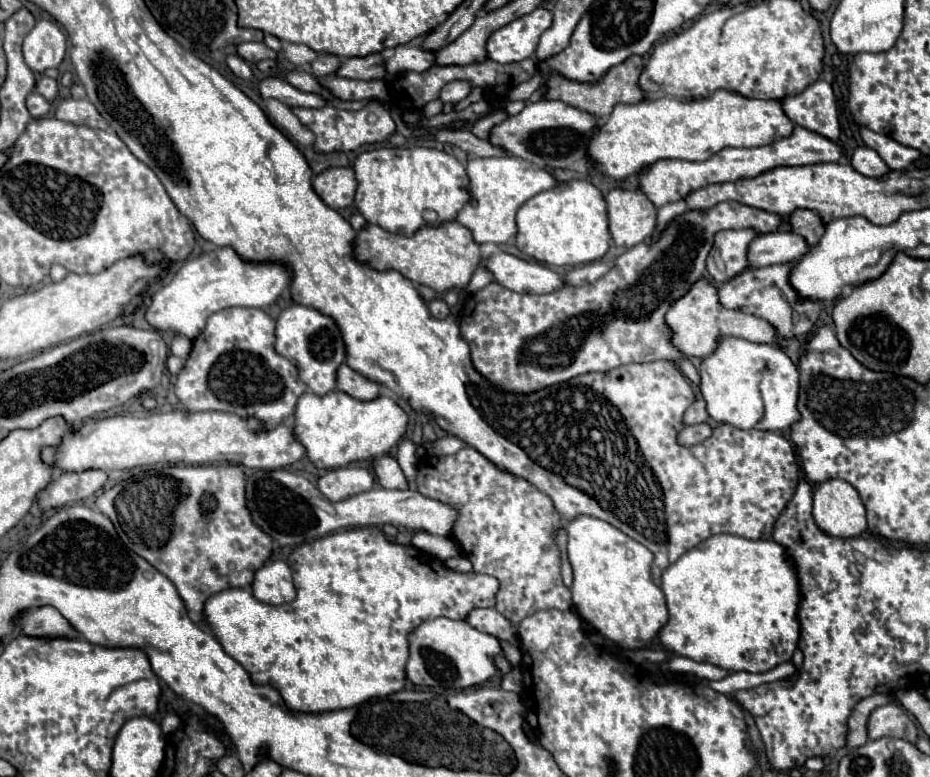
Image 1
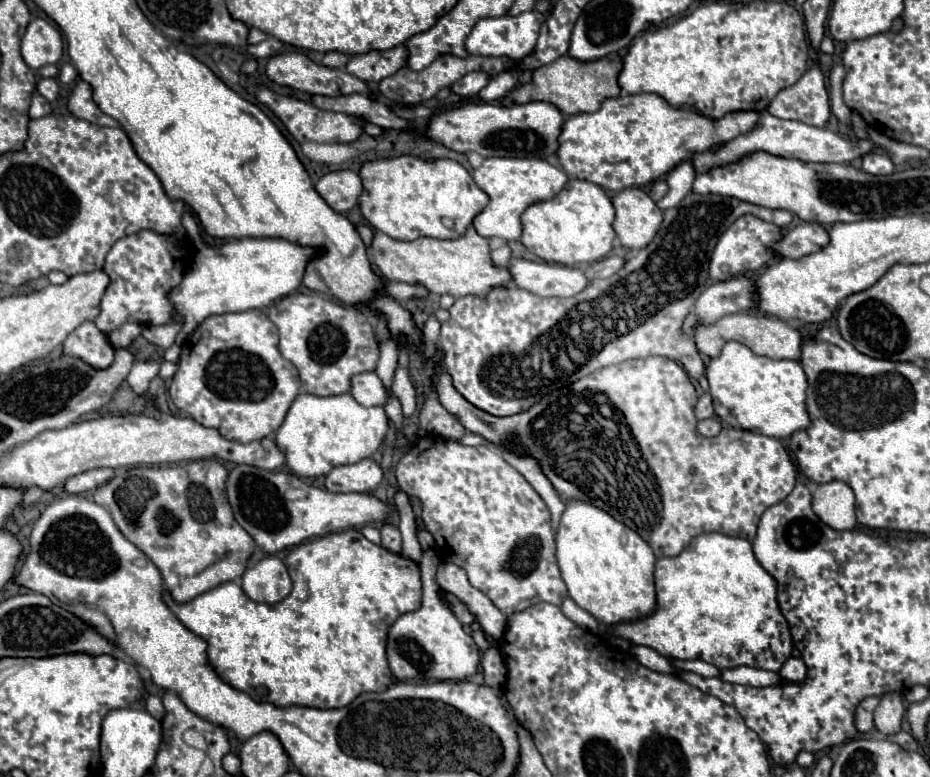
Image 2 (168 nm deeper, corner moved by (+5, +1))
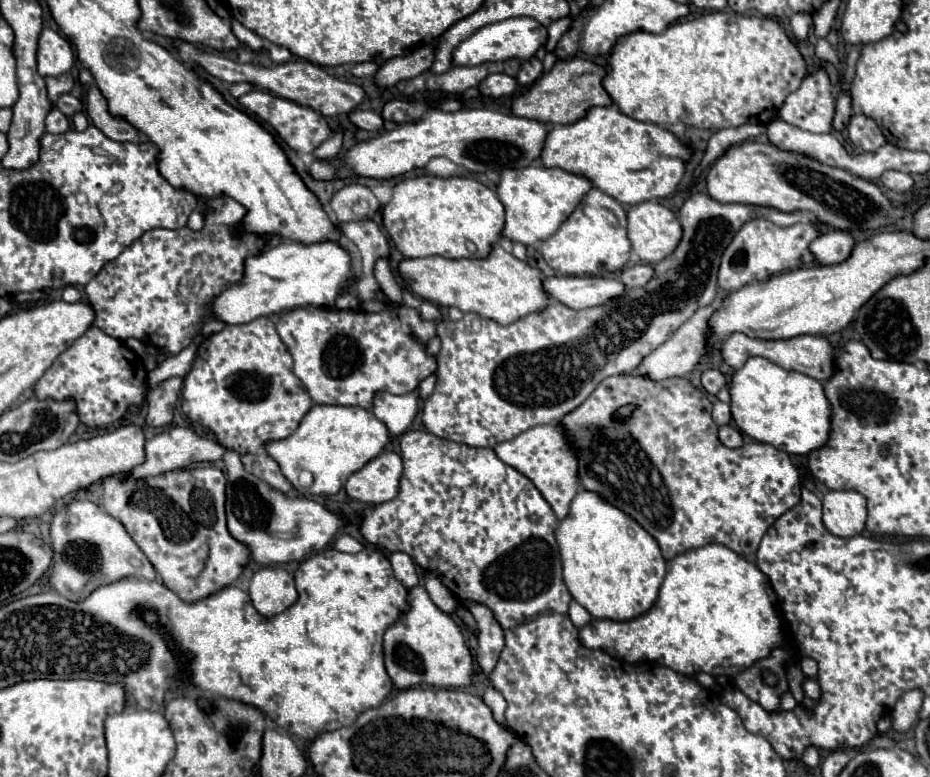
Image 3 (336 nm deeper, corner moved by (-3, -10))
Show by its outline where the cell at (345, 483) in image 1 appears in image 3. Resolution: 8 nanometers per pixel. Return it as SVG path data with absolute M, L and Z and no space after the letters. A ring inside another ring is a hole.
M384 451L360 471L348 477L344 489L350 499L362 503L386 503L398 495L398 481L402 475L402 459L396 453Z

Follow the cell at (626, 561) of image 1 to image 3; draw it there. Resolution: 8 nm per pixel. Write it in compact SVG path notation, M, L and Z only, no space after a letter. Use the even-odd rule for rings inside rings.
M578 491L568 517L556 529L556 541L564 565L564 583L594 619L632 621L650 611L666 575L656 541L620 509L600 501L596 493Z

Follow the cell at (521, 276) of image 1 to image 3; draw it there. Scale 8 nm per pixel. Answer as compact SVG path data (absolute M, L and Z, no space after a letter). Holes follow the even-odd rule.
M548 277L544 291L570 309L588 309L624 293L624 285L608 277Z

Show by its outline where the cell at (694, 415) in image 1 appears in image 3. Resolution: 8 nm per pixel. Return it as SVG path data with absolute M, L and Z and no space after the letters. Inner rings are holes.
M714 403L714 409L712 409L712 419L714 423L720 427L720 425L728 425L730 423L730 405L728 403Z

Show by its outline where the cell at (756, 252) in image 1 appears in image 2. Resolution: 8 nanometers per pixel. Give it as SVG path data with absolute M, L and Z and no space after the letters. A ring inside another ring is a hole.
M800 224L784 234L780 242L774 244L774 252L782 258L802 258L828 244L828 230L820 224Z

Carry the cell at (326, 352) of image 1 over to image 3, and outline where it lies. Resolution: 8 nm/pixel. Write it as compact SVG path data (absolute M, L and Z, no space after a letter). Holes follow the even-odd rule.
M388 305L382 313L352 313L340 309L300 307L280 315L276 331L294 359L294 375L304 383L314 403L324 405L356 405L362 409L372 407L376 391L388 391L394 395L410 393L418 383L436 371L436 359L426 355L426 343L436 333L436 321L422 321L418 313L406 305L392 309Z

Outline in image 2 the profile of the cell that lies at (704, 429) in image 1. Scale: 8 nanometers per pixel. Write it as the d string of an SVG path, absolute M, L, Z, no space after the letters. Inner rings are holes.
M708 418L704 422L698 422L698 432L702 436L718 436L722 430L722 424L720 420L714 420L714 418Z

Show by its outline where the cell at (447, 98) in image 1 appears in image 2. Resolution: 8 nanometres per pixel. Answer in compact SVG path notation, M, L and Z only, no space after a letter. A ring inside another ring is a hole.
M470 72L464 78L460 78L460 82L452 84L452 90L460 96L476 96L486 84L490 82L490 74L484 72Z

